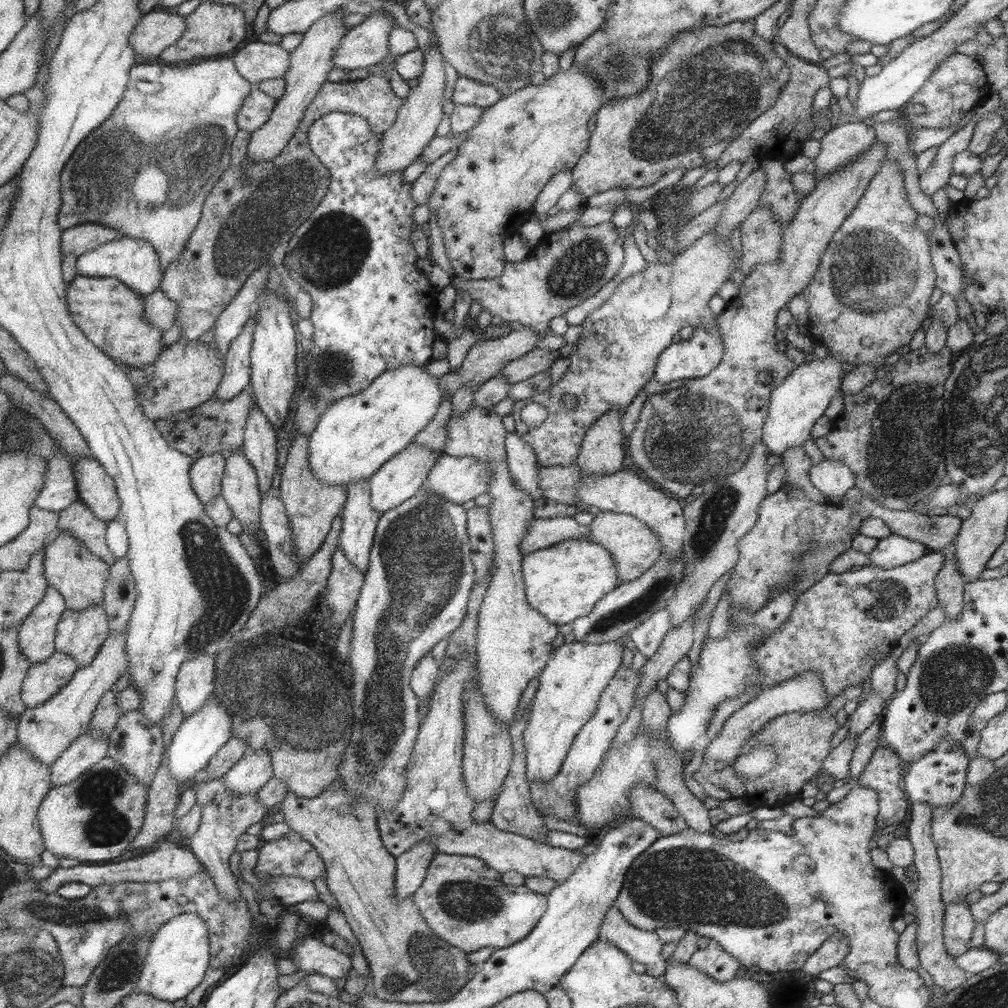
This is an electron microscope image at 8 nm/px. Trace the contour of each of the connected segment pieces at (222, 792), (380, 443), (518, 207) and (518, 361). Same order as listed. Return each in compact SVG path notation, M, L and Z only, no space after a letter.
M221 779L208 780L207 783L199 782L198 786L192 787L189 794L196 800L195 806L200 807L200 824L193 835L186 841L188 848L197 857L207 870L212 883L217 891L225 899L235 899L239 895L236 878L229 870L229 855L235 852L235 840L239 834L243 834L248 826L260 823L263 817L271 811L260 806L256 800L257 792L253 794L239 794L238 798L229 794Z
M403 364L373 378L363 393L332 403L309 435L307 462L311 474L327 486L368 479L433 419L442 402L438 387L439 377L431 376L425 365Z
M576 65L547 77L540 85L519 87L483 109L479 121L469 130L465 141L457 147L455 157L435 179L435 187L427 199L429 213L437 214L444 252L455 276L465 280L497 278L504 270L504 240L516 232L531 212L531 204L553 174L573 168L590 140L587 120L603 106L603 88L587 72Z
M533 347L527 354L511 360L503 369L499 371L498 376L503 376L507 382L515 384L526 378L550 370L551 364L559 358L559 350L547 350L546 348Z

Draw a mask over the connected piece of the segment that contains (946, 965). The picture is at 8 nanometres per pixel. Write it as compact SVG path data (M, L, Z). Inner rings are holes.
M910 804L909 824L907 824L907 840L914 850L912 864L917 872L917 887L910 902L915 907L914 920L917 922L915 944L917 944L917 958L921 967L930 975L937 987L941 987L943 994L959 987L965 982L968 973L955 963L954 957L946 953L943 942L943 915L945 905L940 898L941 866L937 860L935 844L930 837L930 821L933 808L929 804Z

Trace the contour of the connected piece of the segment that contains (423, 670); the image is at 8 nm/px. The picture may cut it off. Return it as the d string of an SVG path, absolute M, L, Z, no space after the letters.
M431 652L423 654L415 664L410 676L410 687L418 699L418 714L422 717L427 711L427 700L430 700L433 682L439 673L438 662L433 660Z

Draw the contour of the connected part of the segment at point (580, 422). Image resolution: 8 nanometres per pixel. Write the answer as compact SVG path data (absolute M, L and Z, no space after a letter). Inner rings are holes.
M710 230L695 239L695 242L687 246L686 250L679 251L671 264L646 262L641 272L635 272L623 278L611 292L611 296L601 306L589 313L580 324L581 334L574 342L577 349L568 356L570 363L561 378L550 383L544 392L514 402L509 414L514 420L514 433L533 449L539 467L567 466L575 462L583 435L591 423L607 412L625 411L625 408L643 389L643 385L652 375L659 384L665 384L683 378L701 378L719 364L723 356L722 336L718 330L716 316L709 309L708 302L731 278L732 249L729 238L717 236L715 230ZM686 325L695 330L691 338L672 344L673 336L677 335L679 330ZM565 394L571 394L576 400L576 406L573 409L565 409L562 406L561 398ZM527 402L537 402L547 410L547 416L539 426L527 428L525 424L517 424L517 412Z

